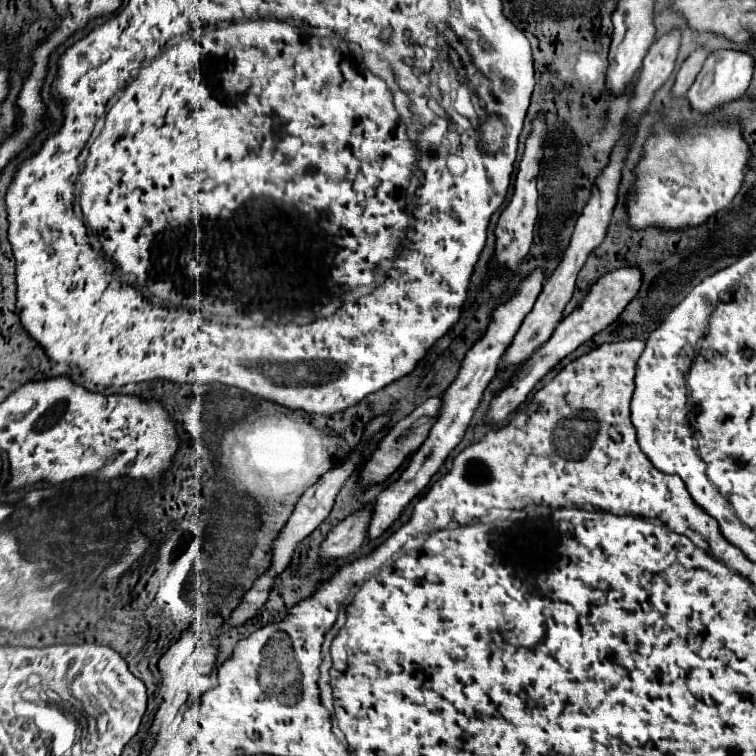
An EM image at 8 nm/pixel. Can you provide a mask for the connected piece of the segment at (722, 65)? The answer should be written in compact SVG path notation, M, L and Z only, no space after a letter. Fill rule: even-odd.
M714 50L714 52L708 56L708 60L704 62L704 66L702 66L702 70L700 70L700 74L698 74L698 80L696 80L694 86L690 88L688 100L690 100L690 104L692 104L696 110L700 110L700 112L704 112L704 114L706 114L706 112L712 112L712 110L714 110L716 106L720 106L722 102L740 98L740 96L746 92L752 74L754 74L754 58L752 58L750 54L746 54L746 52L742 52L742 50ZM708 74L712 74L712 84L710 84L708 90L702 90L702 88L700 88L700 82L702 82Z

